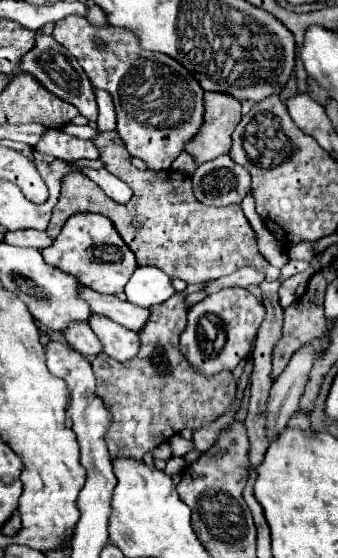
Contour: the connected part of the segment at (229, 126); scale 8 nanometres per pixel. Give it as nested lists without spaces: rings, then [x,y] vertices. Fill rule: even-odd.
[[[205,93],[205,117],[203,117],[203,125],[197,131],[197,135],[187,141],[184,151],[191,154],[195,159],[195,165],[199,165],[199,161],[209,161],[215,159],[219,155],[229,153],[231,149],[231,133],[237,127],[237,123],[241,121],[241,103],[225,93]]]

